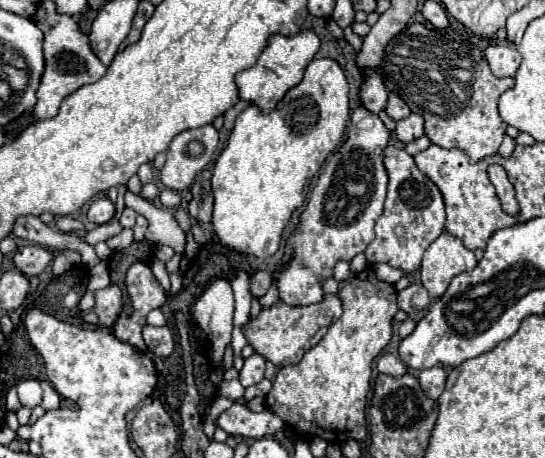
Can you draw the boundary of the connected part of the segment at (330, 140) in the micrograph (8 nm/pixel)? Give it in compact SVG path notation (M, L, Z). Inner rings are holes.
M314 58L306 68L304 80L290 88L276 110L262 114L262 110L252 104L236 118L228 144L212 170L212 228L224 246L260 258L268 258L278 250L282 232L290 222L292 212L304 204L312 178L320 172L326 156L342 140L348 116L348 82L342 68L332 58Z

